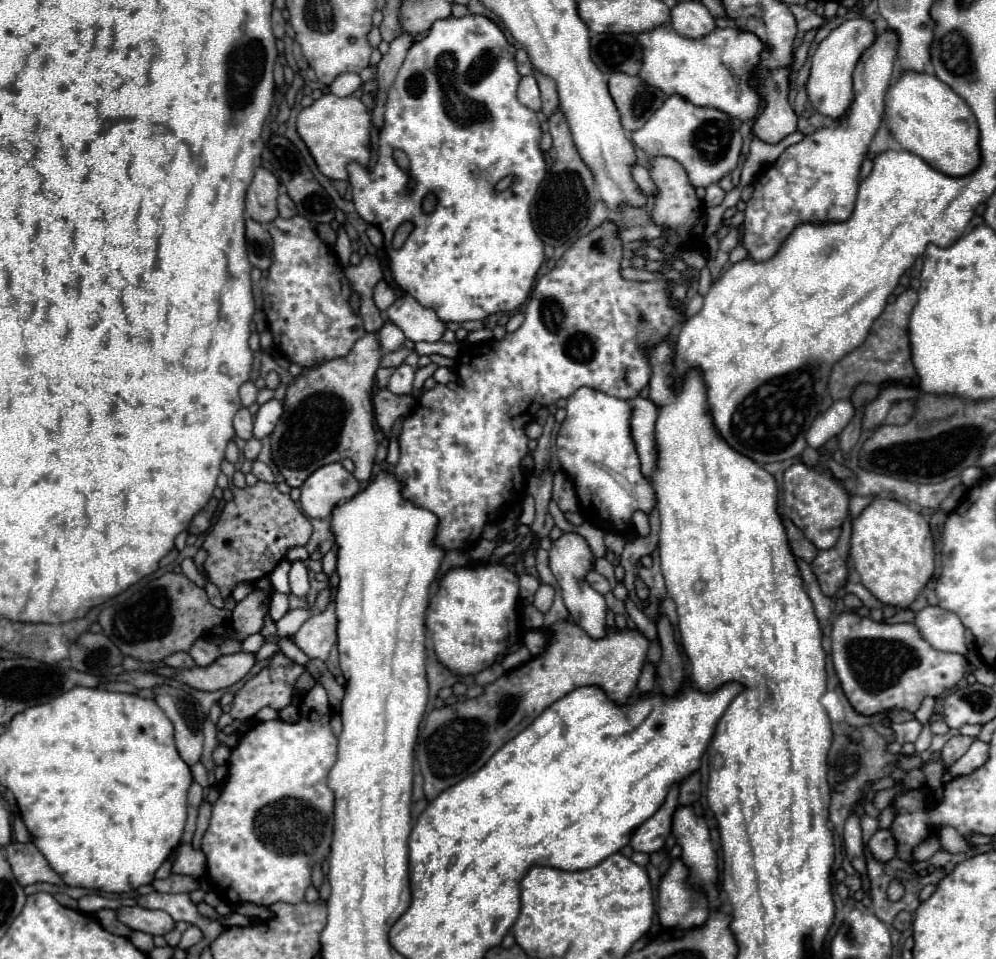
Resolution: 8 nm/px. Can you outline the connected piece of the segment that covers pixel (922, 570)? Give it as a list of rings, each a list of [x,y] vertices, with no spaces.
[[[875,499],[853,521],[851,561],[861,577],[861,583],[883,605],[909,609],[933,575],[933,557],[933,537],[927,519],[921,513],[911,511],[905,503]]]

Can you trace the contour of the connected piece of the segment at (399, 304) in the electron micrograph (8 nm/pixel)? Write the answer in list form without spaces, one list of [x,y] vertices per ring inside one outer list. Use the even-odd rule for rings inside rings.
[[[403,295],[387,311],[387,321],[397,325],[411,341],[439,341],[445,333],[445,323],[437,319],[433,309],[421,307],[413,297]]]

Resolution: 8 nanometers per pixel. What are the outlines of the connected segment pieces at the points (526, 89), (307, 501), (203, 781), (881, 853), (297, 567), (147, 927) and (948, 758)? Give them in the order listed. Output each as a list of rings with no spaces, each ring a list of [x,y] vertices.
[[[523,77],[519,83],[519,91],[517,91],[517,99],[533,109],[533,111],[541,111],[541,97],[539,97],[539,87],[535,77]]]
[[[329,463],[307,477],[301,485],[301,509],[307,517],[325,519],[333,505],[353,497],[361,489],[359,481],[341,463]]]
[[[201,762],[191,767],[191,772],[194,781],[199,783],[203,788],[206,788],[210,785],[208,779],[208,772]]]
[[[879,829],[867,843],[873,857],[881,863],[885,863],[897,855],[897,841],[891,835],[893,835],[891,829]]]
[[[295,561],[289,571],[289,585],[291,593],[297,597],[307,597],[309,593],[309,577],[307,577],[307,567],[301,561]]]
[[[139,905],[133,907],[121,907],[117,911],[117,919],[125,923],[129,929],[143,931],[149,935],[165,935],[173,929],[173,919],[165,911],[149,911]]]
[[[955,735],[955,737],[951,737],[947,743],[945,743],[945,747],[943,747],[943,751],[941,751],[941,757],[943,757],[943,765],[945,765],[945,769],[949,769],[967,749],[969,749],[969,745],[973,743],[975,739],[973,737],[963,737],[963,735]]]

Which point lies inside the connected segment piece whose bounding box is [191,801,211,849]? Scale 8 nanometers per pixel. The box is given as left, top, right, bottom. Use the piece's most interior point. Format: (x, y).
(205, 810)

